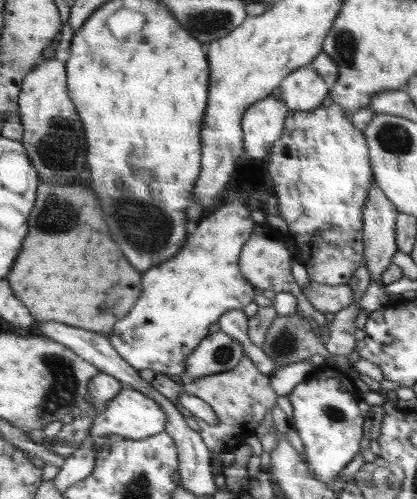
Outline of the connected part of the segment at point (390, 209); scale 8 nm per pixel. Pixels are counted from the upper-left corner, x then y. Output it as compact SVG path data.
M374 183L363 209L363 238L366 242L363 255L371 281L383 282L381 277L398 252L395 242L398 217L397 206Z

